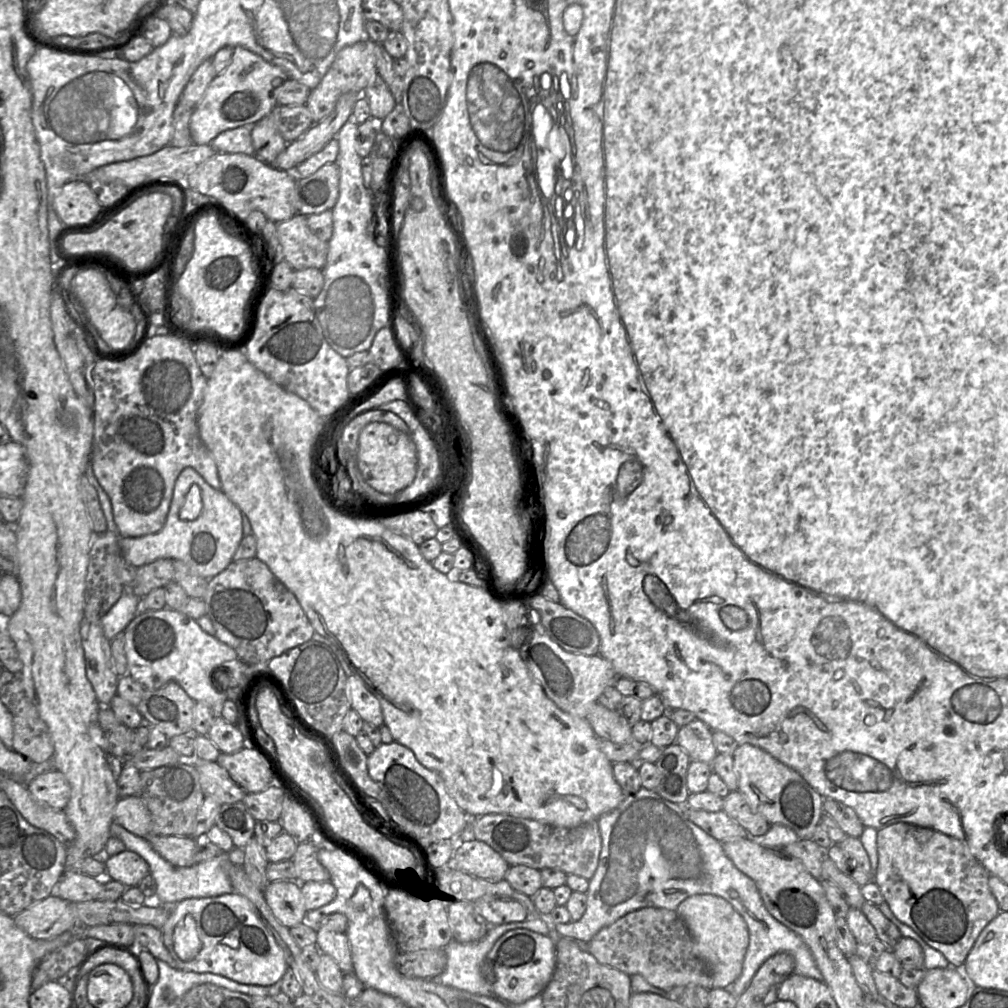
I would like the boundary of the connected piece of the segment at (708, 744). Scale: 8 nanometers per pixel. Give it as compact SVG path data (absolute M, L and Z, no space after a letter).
M696 718L679 728L676 743L687 753L691 761L702 761L711 765L718 754L712 732L704 722Z

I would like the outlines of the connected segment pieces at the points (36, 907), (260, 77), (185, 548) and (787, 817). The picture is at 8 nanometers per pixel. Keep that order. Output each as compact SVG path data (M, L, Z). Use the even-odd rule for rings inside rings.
M52 894L33 903L13 919L34 939L51 939L79 925L73 904Z
M243 46L233 48L230 65L208 85L203 98L193 109L189 130L194 144L209 144L224 130L252 126L277 105L275 89L288 79L286 73Z
M186 467L181 471L175 481L172 499L164 526L158 532L152 534L139 537L119 537L119 547L121 558L124 559L126 563L134 567L148 564L160 558L177 559L189 565L198 575L205 579L210 579L223 571L232 562L233 555L242 538L243 530L241 509L235 505L221 491L221 489L214 489L193 468ZM194 484L200 488L202 511L194 520L181 520L179 518L179 510L189 488Z
M741 744L733 753L738 789L752 808L771 825L780 824L795 831L800 839L811 839L824 813L822 797L795 770L786 766L765 750L751 744Z

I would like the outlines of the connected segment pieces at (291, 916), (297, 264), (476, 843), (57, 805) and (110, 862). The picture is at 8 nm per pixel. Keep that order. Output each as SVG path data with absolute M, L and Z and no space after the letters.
M280 880L268 883L265 900L277 920L287 928L303 923L306 908L298 880Z
M296 214L277 224L280 257L295 271L323 269L328 254L328 241L320 240L308 227L307 216Z
M477 839L455 844L451 864L459 870L490 881L503 880L510 867L497 851Z
M57 770L42 773L25 786L36 801L55 809L63 810L71 795L66 777Z
M125 849L109 857L104 857L106 878L120 882L125 887L138 886L149 874L147 862L137 853Z

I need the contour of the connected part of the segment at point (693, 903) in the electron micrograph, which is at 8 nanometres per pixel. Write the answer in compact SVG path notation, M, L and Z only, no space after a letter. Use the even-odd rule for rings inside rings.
M696 894L683 900L676 913L688 927L695 955L706 965L714 988L728 989L740 976L749 945L747 924L724 898L712 894Z

